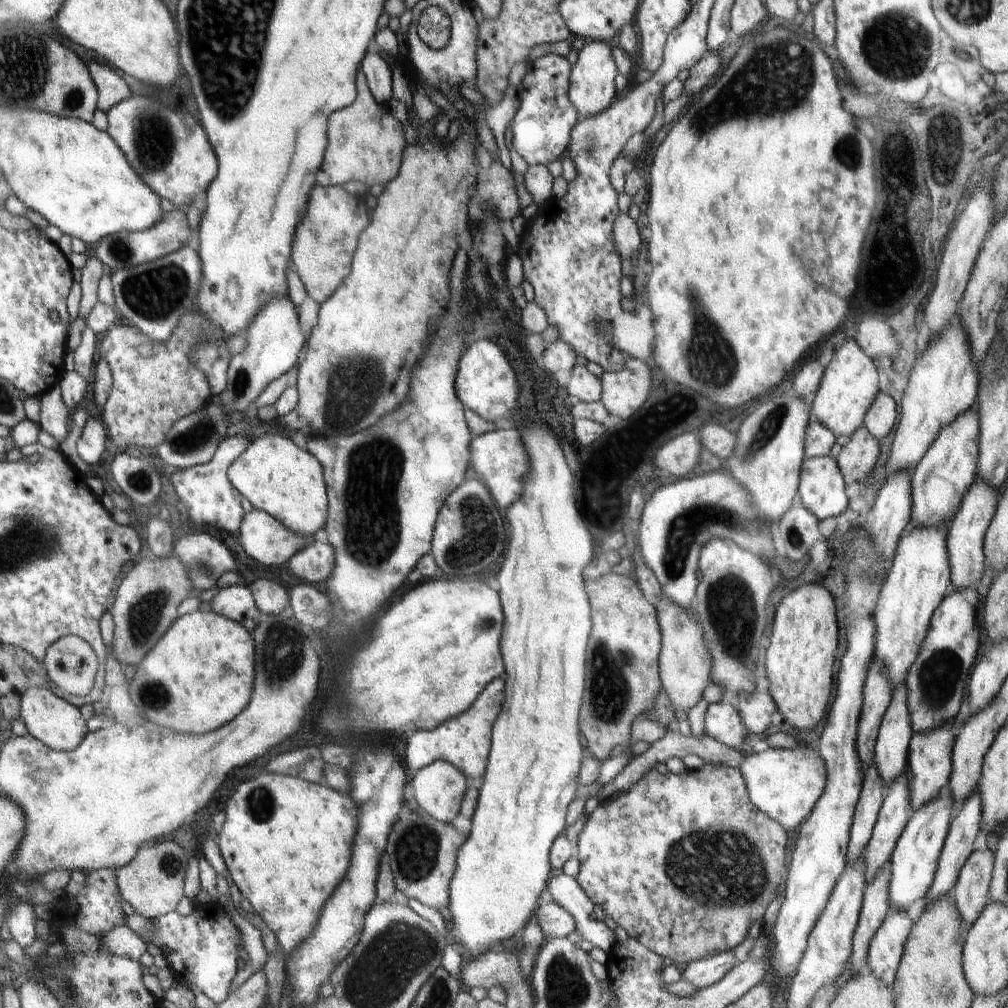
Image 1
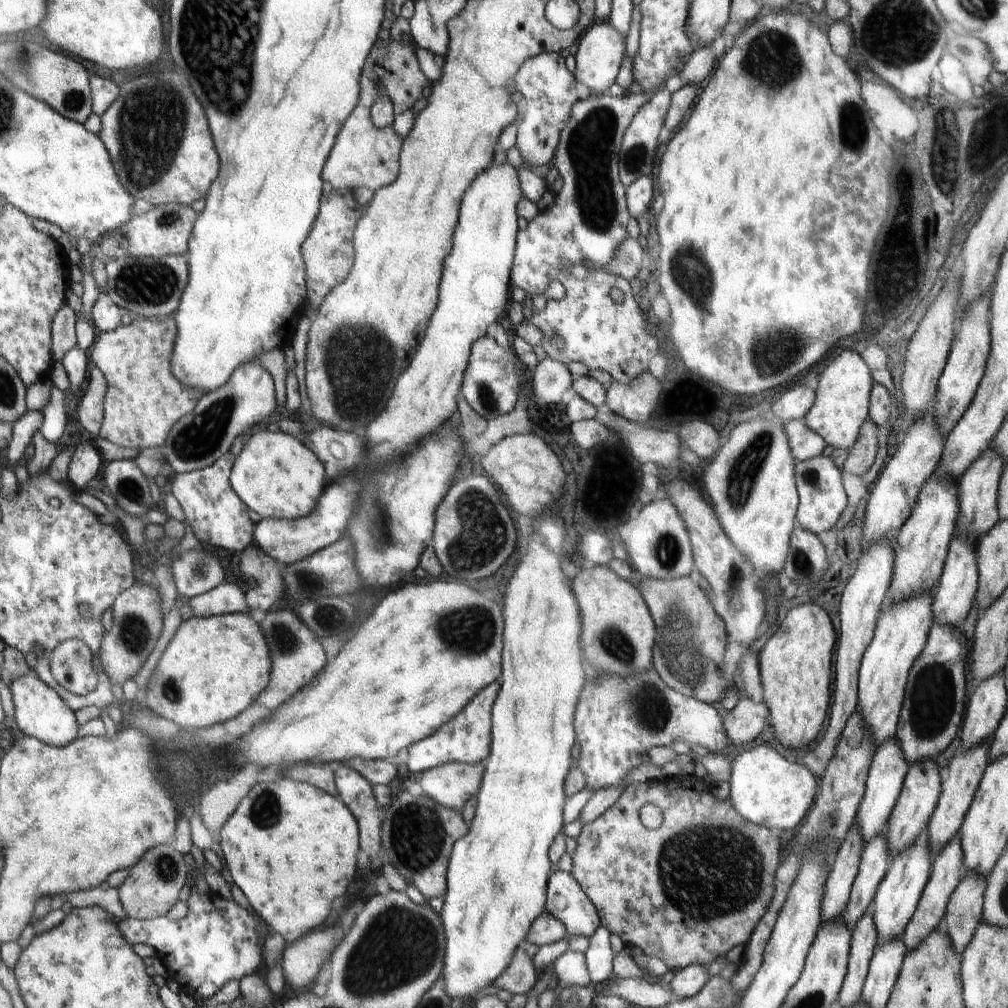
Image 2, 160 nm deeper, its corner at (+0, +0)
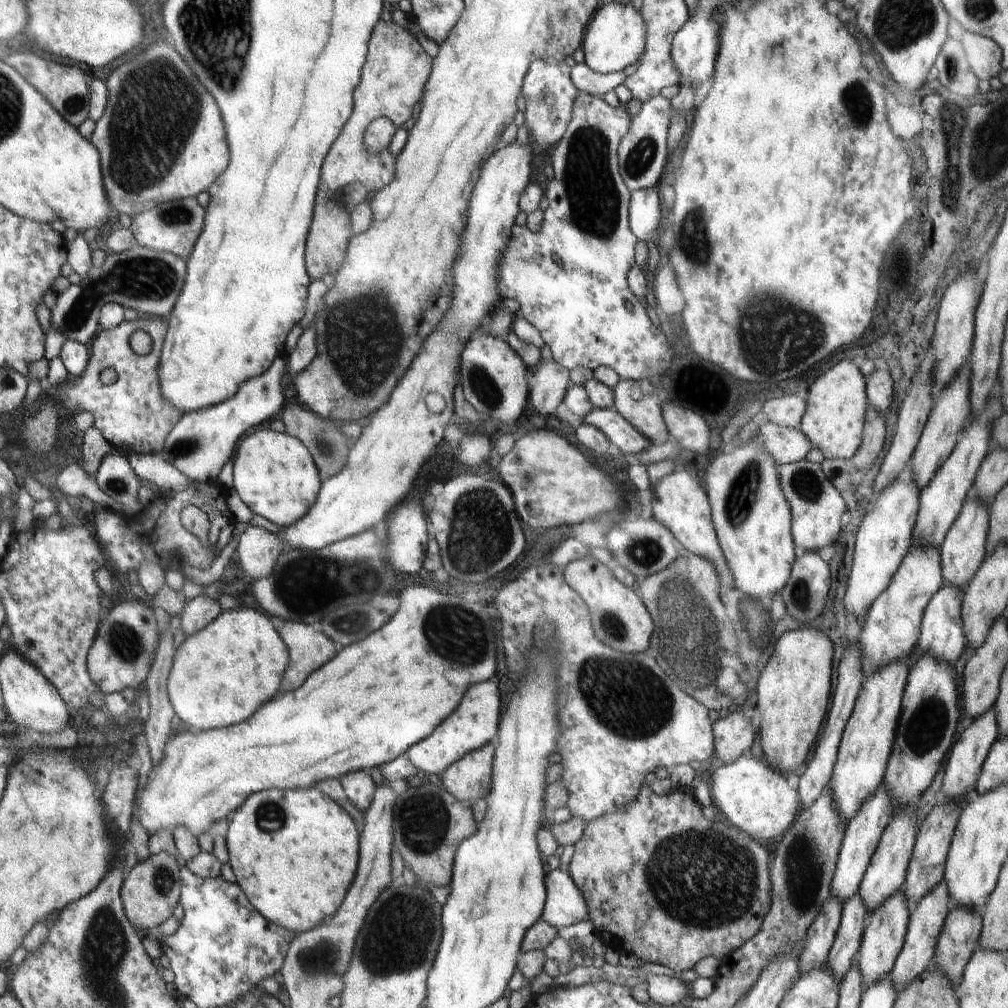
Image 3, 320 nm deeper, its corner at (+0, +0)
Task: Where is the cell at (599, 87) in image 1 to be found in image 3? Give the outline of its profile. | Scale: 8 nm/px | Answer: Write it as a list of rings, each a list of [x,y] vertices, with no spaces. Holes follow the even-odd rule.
[[[612,1],[605,4],[596,13],[582,47],[585,63],[590,70],[600,74],[631,70],[638,65],[646,50],[647,21],[641,13],[640,6],[634,2],[621,3]]]

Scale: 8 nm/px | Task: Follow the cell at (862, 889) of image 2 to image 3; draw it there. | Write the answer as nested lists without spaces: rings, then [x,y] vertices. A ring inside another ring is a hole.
[[[859,894],[846,901],[841,908],[839,927],[827,958],[827,966],[831,967],[840,982],[856,962],[867,917]]]

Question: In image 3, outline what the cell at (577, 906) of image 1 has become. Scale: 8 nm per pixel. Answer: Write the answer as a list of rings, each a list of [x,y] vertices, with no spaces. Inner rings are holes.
[[[560,869],[548,872],[547,906],[542,920],[559,931],[584,919],[588,919],[587,904],[570,875]]]

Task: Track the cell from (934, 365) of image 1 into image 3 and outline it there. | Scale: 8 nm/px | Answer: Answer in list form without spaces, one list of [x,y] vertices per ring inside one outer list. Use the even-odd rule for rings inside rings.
[[[909,472],[903,475],[881,491],[877,502],[873,503],[873,510],[866,513],[855,534],[853,565],[848,577],[846,596],[844,596],[848,621],[852,620],[850,618],[852,616],[858,619],[865,618],[868,609],[886,590],[902,559],[911,548],[920,491],[913,484]]]

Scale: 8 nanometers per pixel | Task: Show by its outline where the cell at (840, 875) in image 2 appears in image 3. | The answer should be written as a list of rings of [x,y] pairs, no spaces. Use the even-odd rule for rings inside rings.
[[[830,894],[829,899],[822,905],[818,916],[816,916],[816,920],[814,920],[812,926],[810,926],[806,933],[804,947],[802,947],[801,952],[797,954],[797,965],[799,970],[797,978],[800,978],[800,975],[806,975],[817,967],[822,967],[827,962],[836,931],[839,927],[841,908],[842,903],[836,901]]]

